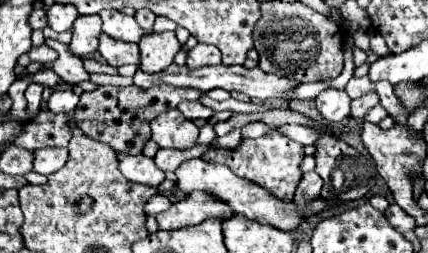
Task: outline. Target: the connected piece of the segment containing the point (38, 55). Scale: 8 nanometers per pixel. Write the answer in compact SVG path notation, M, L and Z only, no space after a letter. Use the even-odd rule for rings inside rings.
M42 44L42 46L30 48L28 54L22 54L20 60L18 60L18 64L22 64L22 66L26 66L28 62L44 62L44 64L48 64L48 62L52 62L54 58L56 58L56 52L54 52L50 46Z

